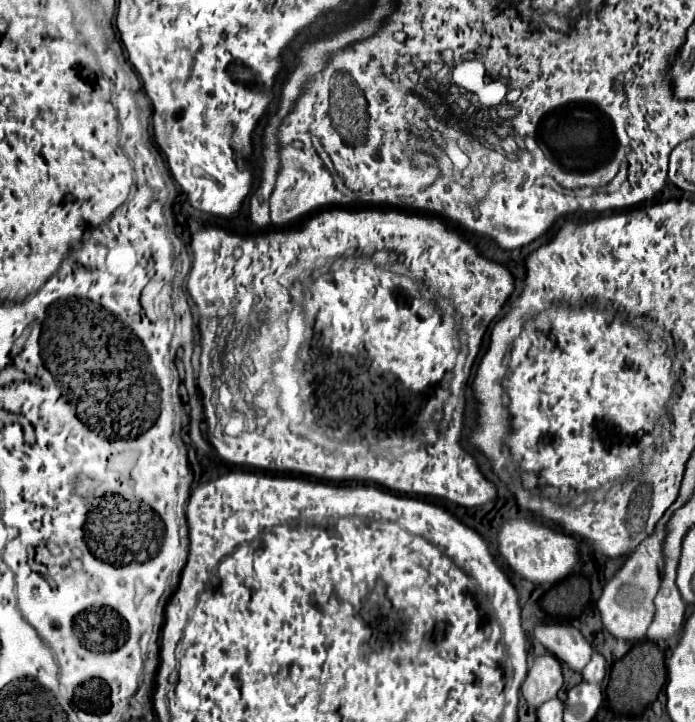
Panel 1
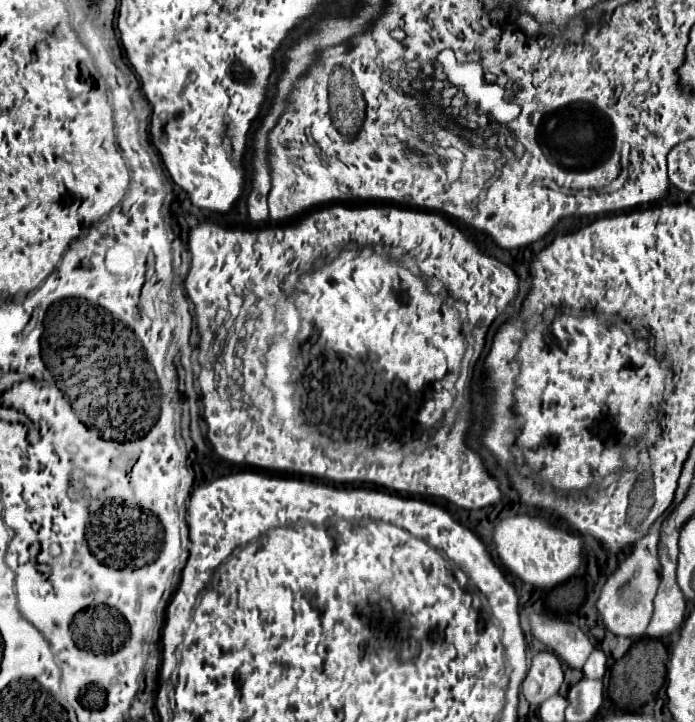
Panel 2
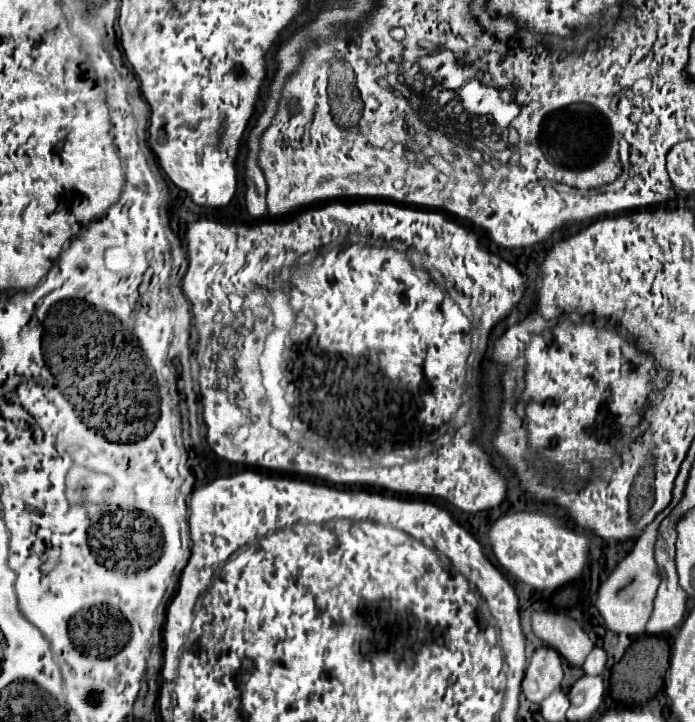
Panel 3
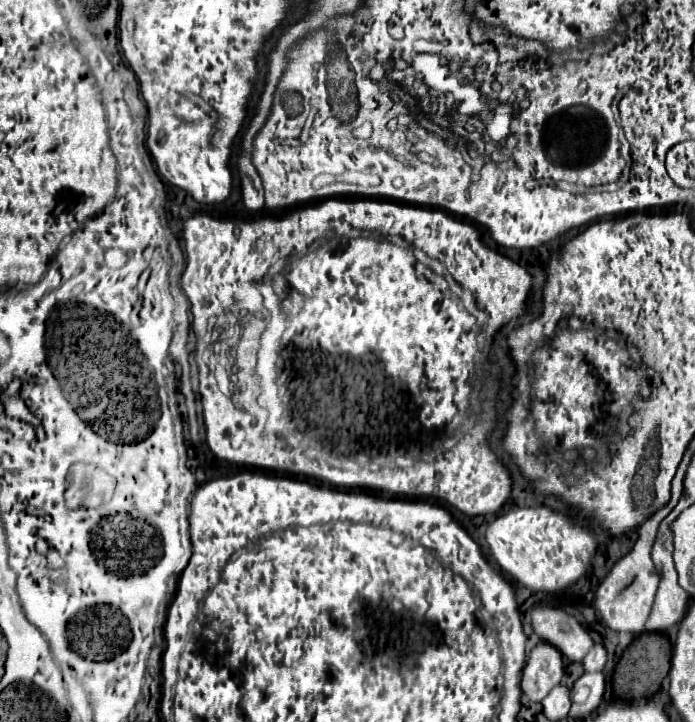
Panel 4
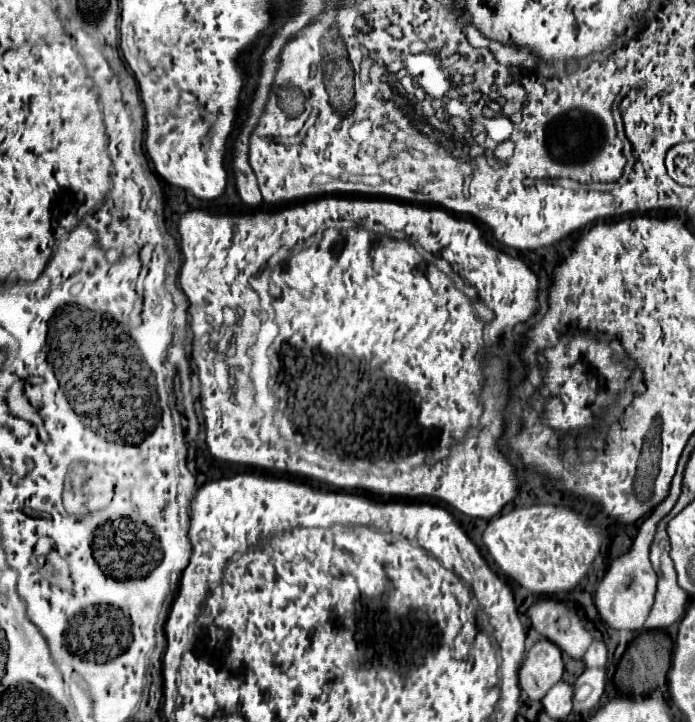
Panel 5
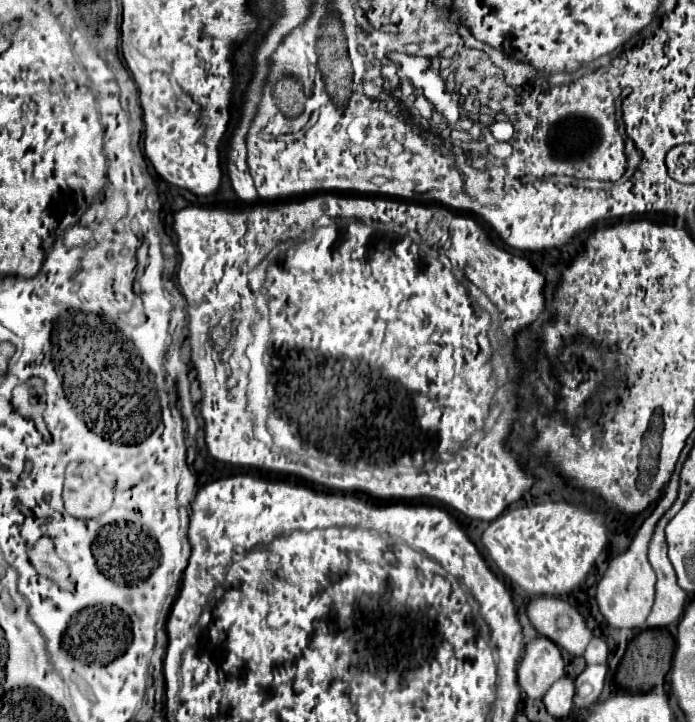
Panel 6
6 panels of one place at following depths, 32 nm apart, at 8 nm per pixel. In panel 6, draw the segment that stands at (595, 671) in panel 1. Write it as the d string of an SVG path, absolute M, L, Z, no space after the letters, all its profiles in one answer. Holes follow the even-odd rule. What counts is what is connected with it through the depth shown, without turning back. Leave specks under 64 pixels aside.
M594 636L594 638L590 640L586 652L584 652L586 662L588 662L588 664L592 664L592 662L606 662L606 656L608 656L608 646L606 646L606 642L604 642L602 638L596 638L596 636Z

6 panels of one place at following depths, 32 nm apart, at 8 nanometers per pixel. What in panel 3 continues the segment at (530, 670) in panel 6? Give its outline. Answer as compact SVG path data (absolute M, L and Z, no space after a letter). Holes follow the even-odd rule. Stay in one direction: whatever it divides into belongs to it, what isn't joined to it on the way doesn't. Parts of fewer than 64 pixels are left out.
M538 648L534 650L530 664L524 672L522 692L530 702L542 702L552 690L556 690L562 682L562 660L560 654L552 648Z

